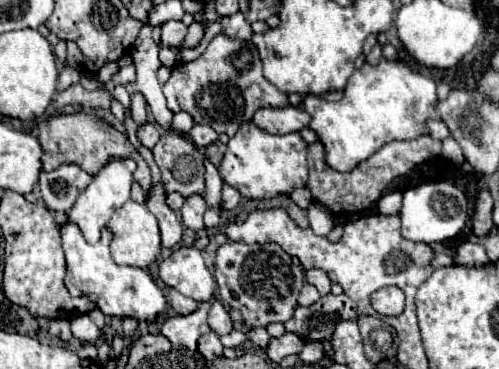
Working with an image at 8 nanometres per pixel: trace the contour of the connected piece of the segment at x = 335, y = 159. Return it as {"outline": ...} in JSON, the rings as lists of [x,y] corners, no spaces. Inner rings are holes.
{"outline":[[[382,58],[378,66],[364,64],[352,72],[342,100],[328,102],[308,94],[298,108],[304,108],[312,116],[308,128],[314,130],[324,144],[326,164],[338,172],[348,172],[392,140],[414,140],[426,134],[424,122],[438,118],[432,106],[434,100],[436,84],[432,78],[410,70],[400,60]]]}

